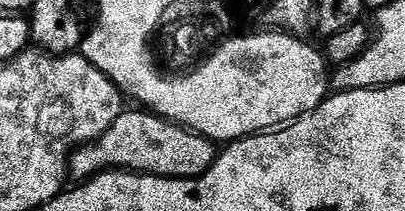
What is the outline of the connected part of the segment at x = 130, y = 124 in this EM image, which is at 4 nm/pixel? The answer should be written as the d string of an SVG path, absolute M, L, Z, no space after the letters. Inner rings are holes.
M127 109L121 117L117 117L117 121L113 121L113 125L109 125L100 139L84 143L72 151L69 171L79 181L116 169L140 175L160 175L166 179L198 179L212 167L216 158L216 144L205 136L196 135L194 131L180 127L178 123L170 123L146 109Z

